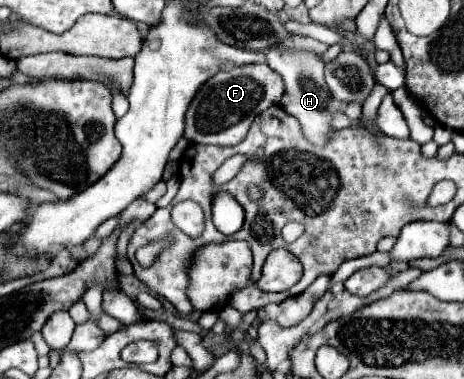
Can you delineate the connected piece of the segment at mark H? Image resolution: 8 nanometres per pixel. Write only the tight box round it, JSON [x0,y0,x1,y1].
[265,47,343,145]

